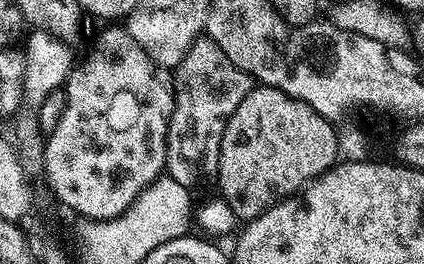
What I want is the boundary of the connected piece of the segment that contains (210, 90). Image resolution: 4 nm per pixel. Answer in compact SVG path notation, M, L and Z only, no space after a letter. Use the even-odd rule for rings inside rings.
M201 34L187 50L185 57L171 72L173 112L165 134L164 171L179 186L187 189L201 176L205 155L215 148L215 137L220 133L230 114L248 94L251 87L249 73L231 62L208 36Z

